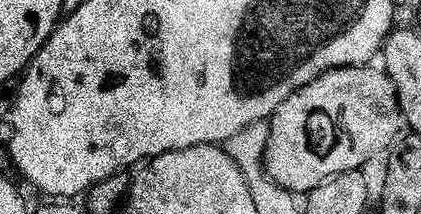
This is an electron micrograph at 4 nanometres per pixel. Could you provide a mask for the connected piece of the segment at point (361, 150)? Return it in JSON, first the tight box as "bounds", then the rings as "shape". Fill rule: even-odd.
{"bounds":[266,67,404,195],"shape":[[[355,67],[333,69],[305,85],[292,95],[270,118],[270,134],[266,148],[266,176],[282,189],[295,195],[309,195],[325,181],[341,173],[361,170],[373,157],[387,152],[399,140],[404,129],[404,118],[398,108],[398,91],[394,82],[381,68]]]}

